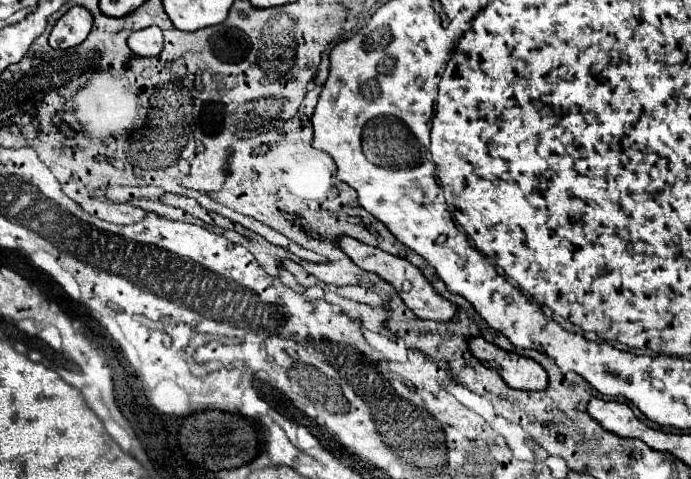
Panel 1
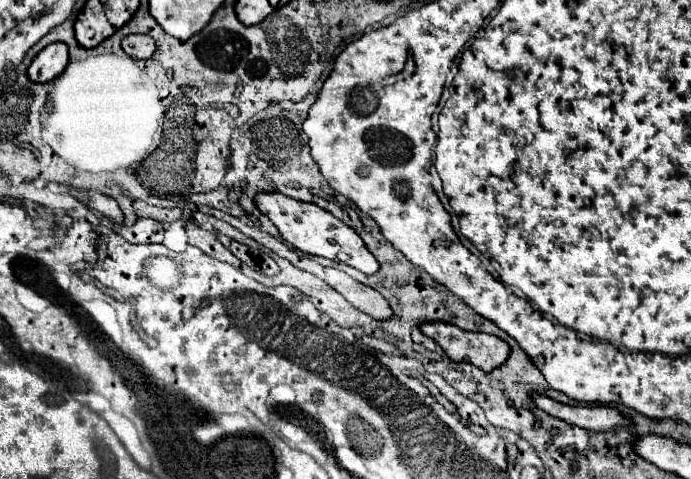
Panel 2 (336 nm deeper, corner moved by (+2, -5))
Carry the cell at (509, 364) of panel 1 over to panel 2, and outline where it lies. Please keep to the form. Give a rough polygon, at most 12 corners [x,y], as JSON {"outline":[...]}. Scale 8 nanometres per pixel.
{"outline":[[423,323],[451,361],[491,373],[509,359],[495,335]]}

